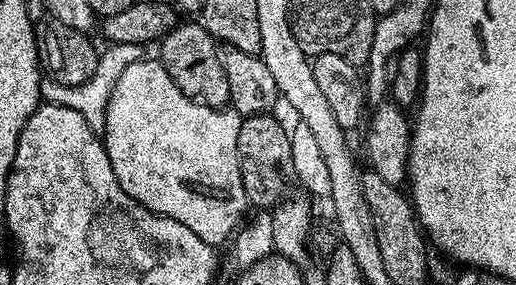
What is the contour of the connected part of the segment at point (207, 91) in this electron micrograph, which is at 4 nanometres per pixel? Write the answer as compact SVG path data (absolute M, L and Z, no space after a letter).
M201 21L186 22L183 26L182 23L175 25L174 29L164 35L160 45L162 66L168 72L168 76L172 76L176 88L184 92L184 96L213 110L223 109L229 103L228 76L224 76L219 43L204 29Z

